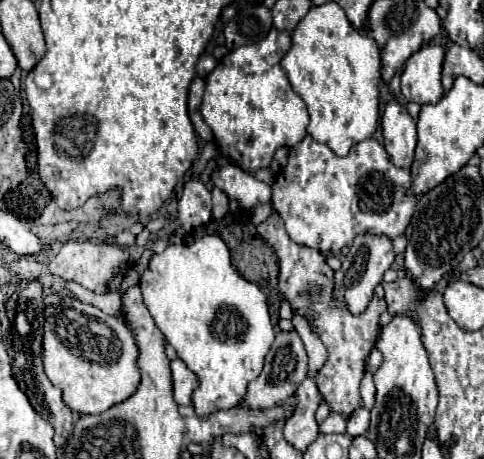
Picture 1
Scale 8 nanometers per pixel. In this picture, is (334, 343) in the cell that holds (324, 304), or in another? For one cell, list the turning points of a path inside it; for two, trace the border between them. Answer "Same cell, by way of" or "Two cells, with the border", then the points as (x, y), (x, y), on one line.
Same cell, by way of (332, 324)

